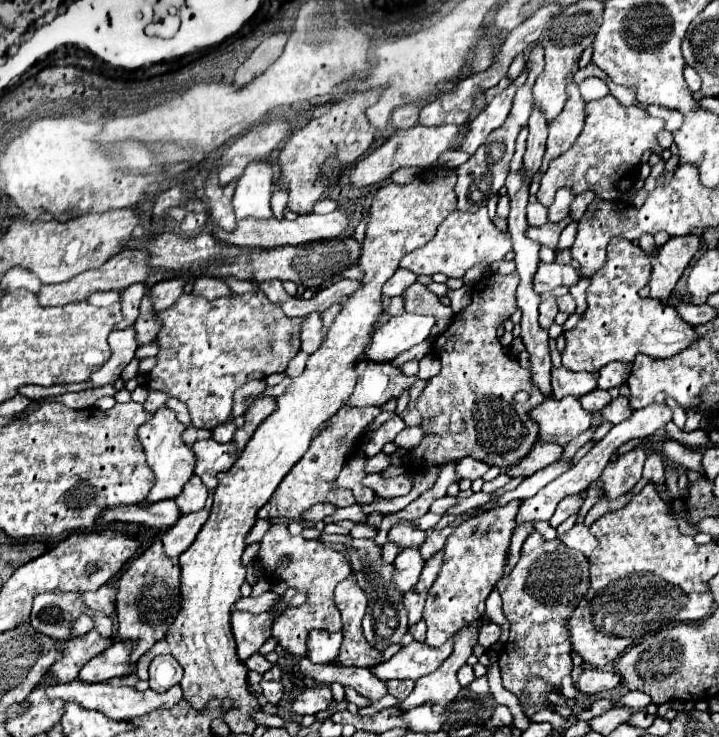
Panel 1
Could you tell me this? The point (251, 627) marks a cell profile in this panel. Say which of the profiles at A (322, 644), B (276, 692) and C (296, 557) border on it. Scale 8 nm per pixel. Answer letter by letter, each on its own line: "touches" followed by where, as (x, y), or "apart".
A: apart
B: apart
C: touches (270, 627)

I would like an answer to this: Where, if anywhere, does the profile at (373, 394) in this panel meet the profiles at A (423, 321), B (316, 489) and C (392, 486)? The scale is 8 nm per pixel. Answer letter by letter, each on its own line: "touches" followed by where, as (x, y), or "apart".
A: touches (377, 362)
B: touches (362, 406)
C: apart

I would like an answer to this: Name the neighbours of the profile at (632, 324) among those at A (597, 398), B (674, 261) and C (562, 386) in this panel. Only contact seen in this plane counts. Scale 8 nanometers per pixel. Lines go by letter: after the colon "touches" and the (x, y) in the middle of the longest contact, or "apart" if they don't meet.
A: apart
B: touches (651, 271)
C: touches (579, 370)

